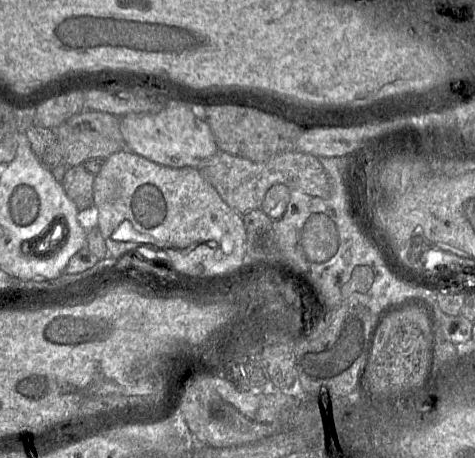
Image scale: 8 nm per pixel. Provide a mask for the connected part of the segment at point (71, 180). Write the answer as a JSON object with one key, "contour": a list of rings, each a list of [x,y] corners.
{"contour":[[[83,165],[69,167],[61,182],[63,189],[70,200],[72,200],[79,211],[91,211],[94,203],[93,183],[95,175],[89,173]]]}

